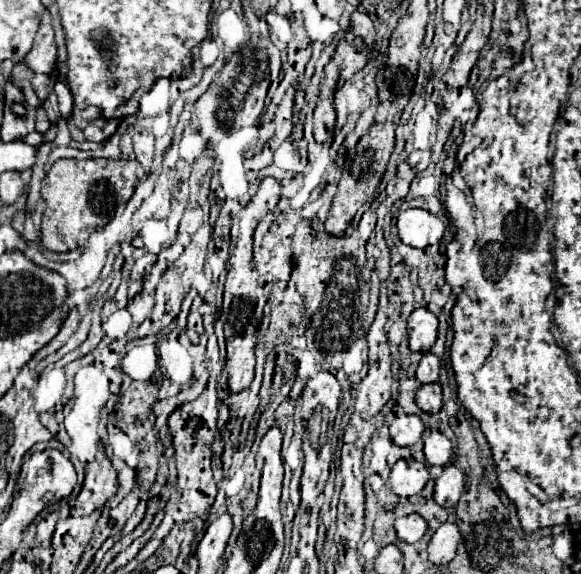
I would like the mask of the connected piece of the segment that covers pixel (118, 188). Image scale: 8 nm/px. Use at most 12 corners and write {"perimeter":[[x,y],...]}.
{"perimeter":[[59,159],[41,243],[73,251],[125,205],[137,159]]}

